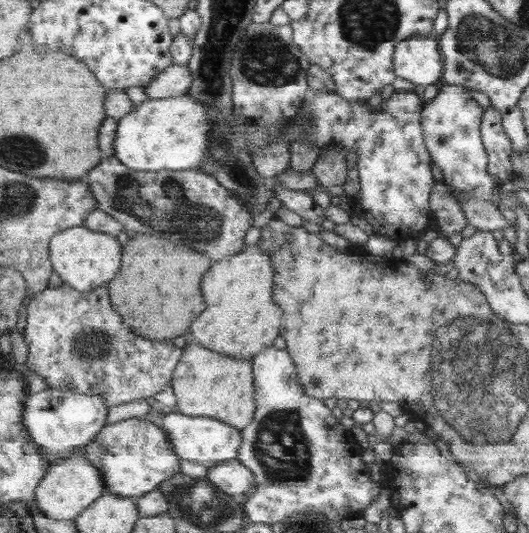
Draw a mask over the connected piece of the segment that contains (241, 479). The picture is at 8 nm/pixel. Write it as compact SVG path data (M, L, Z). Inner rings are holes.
M238 459L212 467L207 479L221 491L233 496L249 494L256 484L252 470Z

